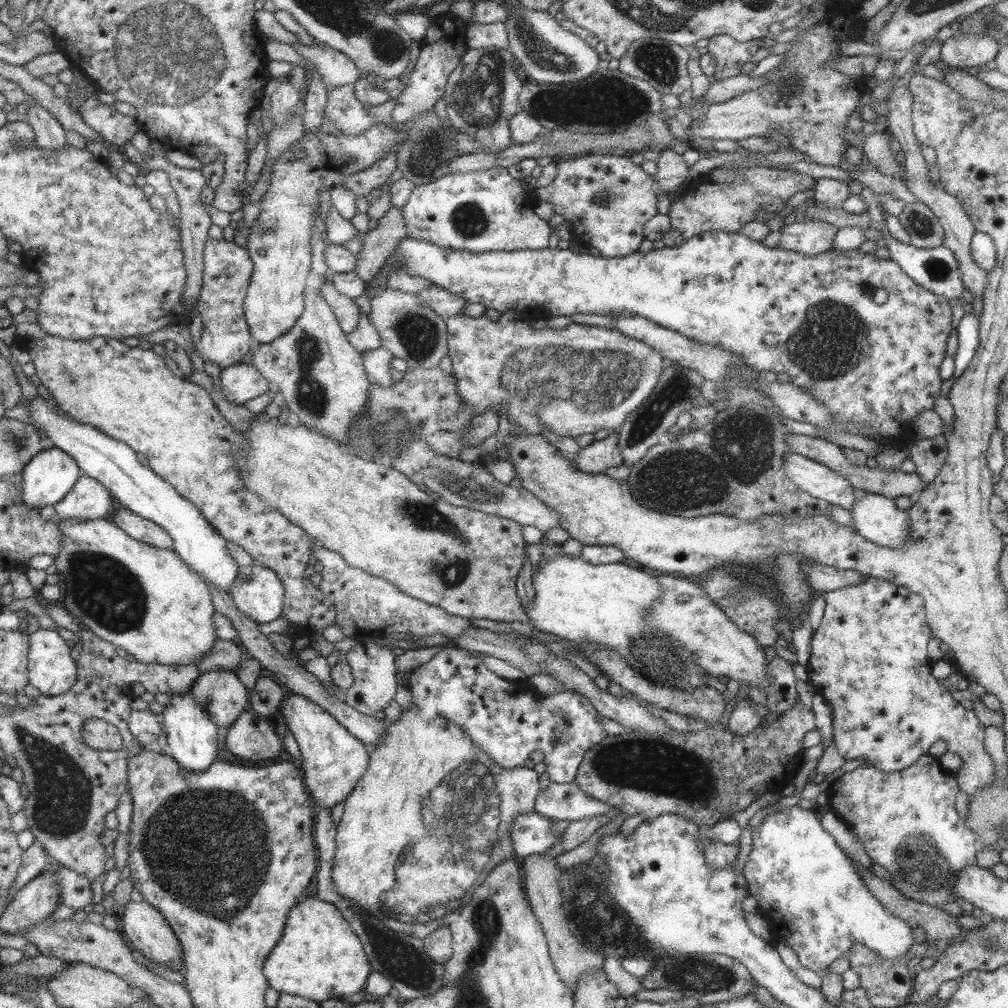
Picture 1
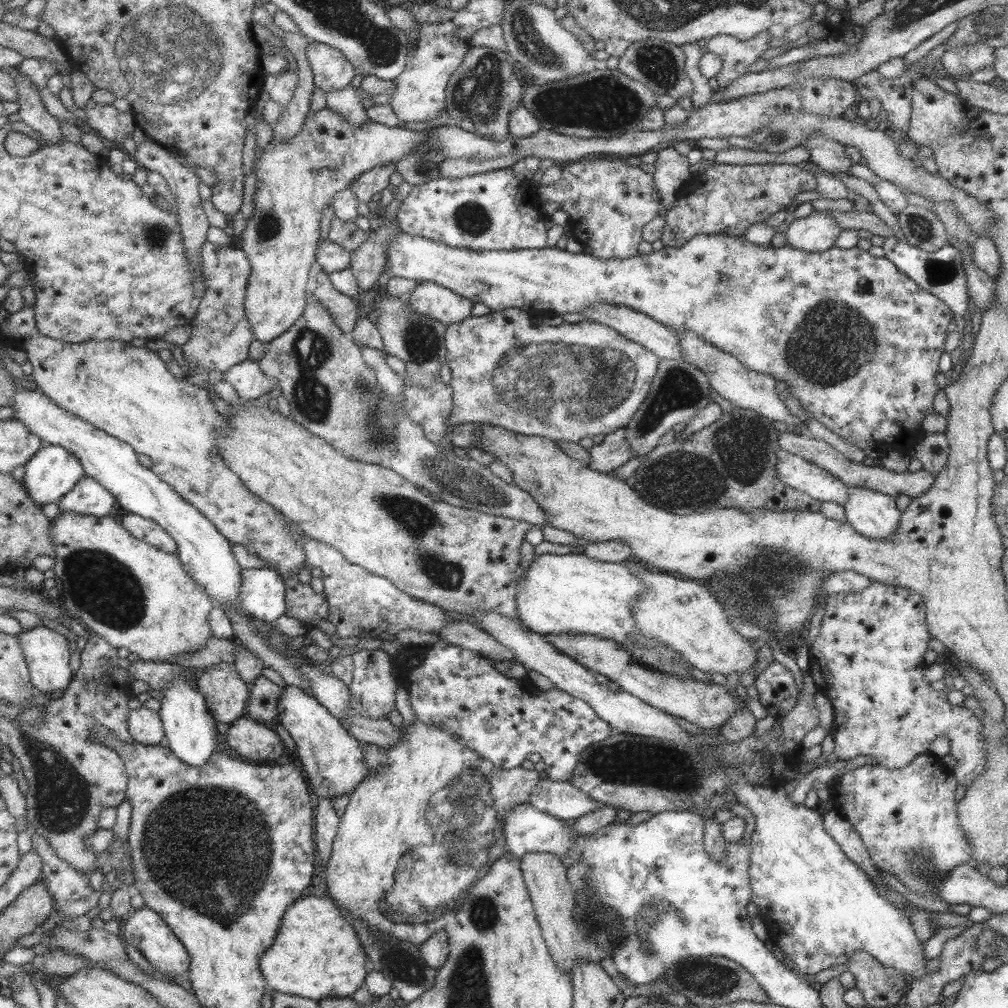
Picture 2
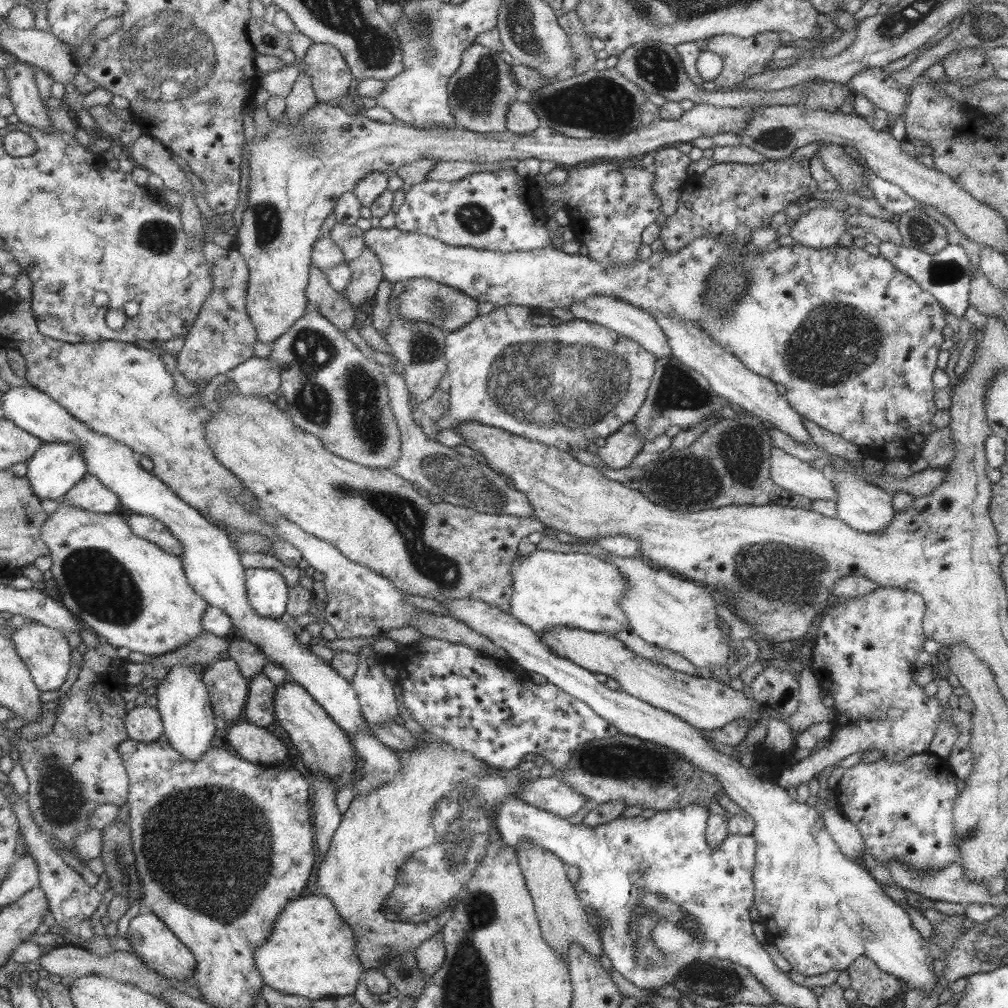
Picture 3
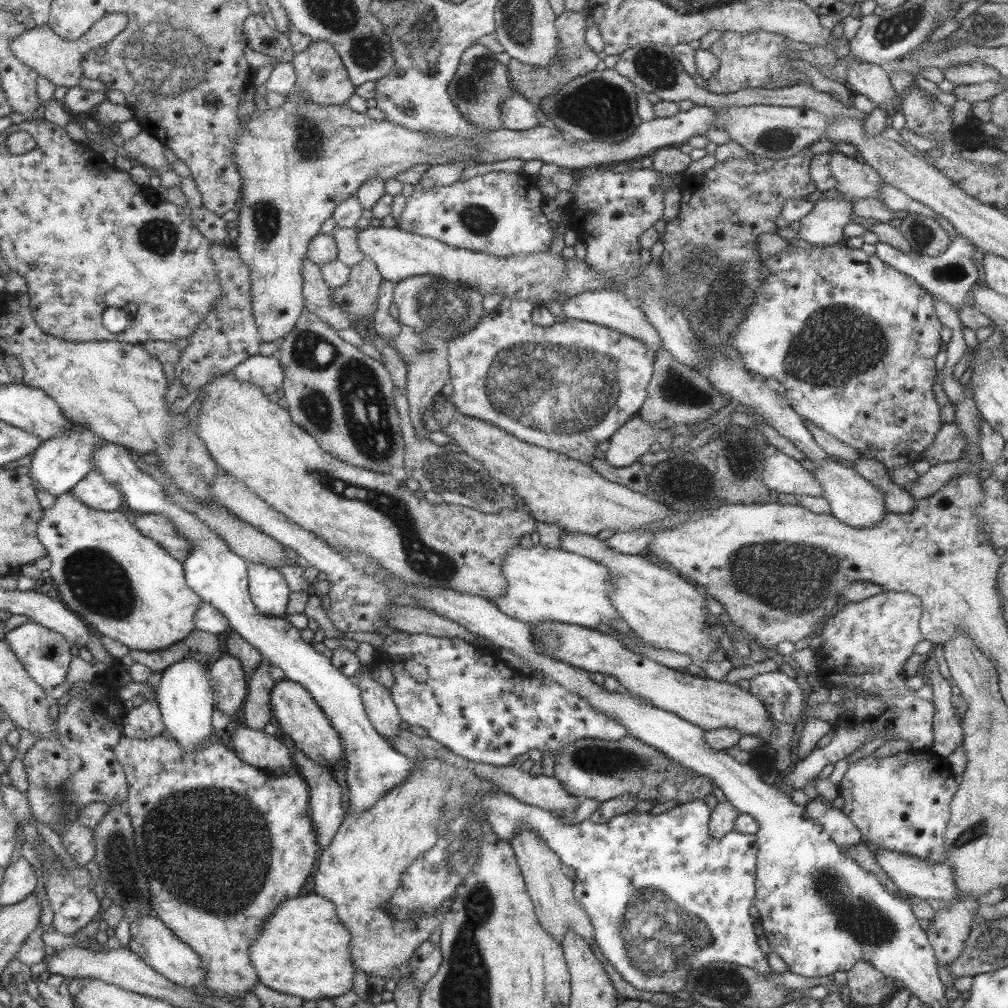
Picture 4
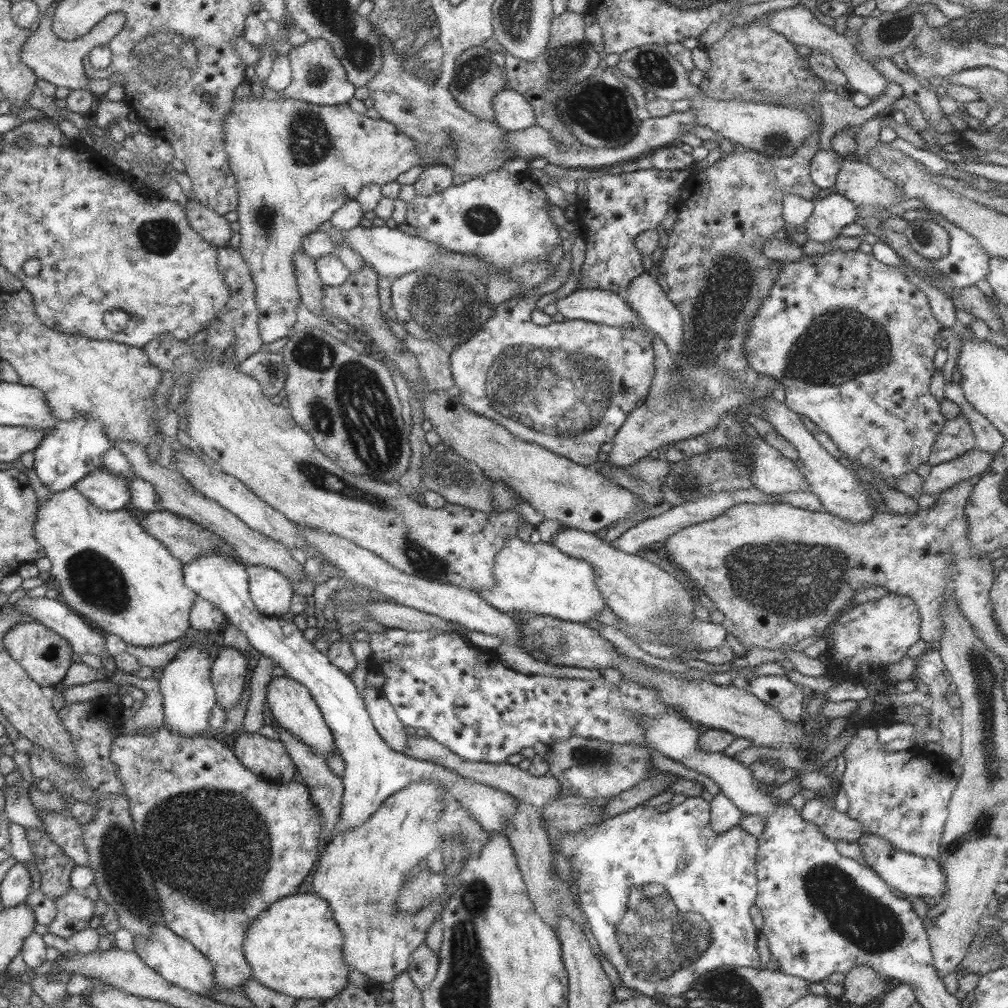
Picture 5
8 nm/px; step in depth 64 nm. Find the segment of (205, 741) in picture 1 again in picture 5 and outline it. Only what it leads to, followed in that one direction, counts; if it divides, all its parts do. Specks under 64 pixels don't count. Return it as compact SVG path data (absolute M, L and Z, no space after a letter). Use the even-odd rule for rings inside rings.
M201 641L181 647L162 668L162 676L157 684L162 696L165 727L175 734L195 737L201 735L201 732L207 728L209 710L215 704L212 683L209 682L209 668L211 668L211 660L207 654L207 646Z

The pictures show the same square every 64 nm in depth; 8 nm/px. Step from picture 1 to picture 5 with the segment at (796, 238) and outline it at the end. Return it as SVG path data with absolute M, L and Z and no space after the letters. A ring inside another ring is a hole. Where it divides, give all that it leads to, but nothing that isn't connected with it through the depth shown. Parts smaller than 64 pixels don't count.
M831 192L824 198L817 199L814 202L813 211L807 222L803 224L801 231L808 236L807 240L826 243L832 241L839 235L839 230L847 224L851 224L858 216L857 206L849 202L837 192Z

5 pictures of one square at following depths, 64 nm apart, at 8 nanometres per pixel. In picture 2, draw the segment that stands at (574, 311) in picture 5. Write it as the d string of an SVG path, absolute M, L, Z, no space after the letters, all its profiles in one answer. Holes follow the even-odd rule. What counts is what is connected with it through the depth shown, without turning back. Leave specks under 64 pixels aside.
M611 303L589 305L585 309L581 309L580 313L581 316L585 316L587 321L604 324L625 338L639 343L639 346L643 346L651 351L658 359L673 359L686 364L686 358L684 358L684 354L680 352L678 347L675 331L671 331L671 329L660 322L655 322L655 319L649 318L646 314L634 311L632 308Z

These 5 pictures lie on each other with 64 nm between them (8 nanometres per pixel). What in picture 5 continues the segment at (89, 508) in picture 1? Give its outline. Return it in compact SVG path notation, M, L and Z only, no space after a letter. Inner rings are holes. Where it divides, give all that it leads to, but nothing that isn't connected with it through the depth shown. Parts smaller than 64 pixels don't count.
M103 469L83 478L75 487L101 510L120 512L132 500L132 490L127 485L127 478L119 478Z

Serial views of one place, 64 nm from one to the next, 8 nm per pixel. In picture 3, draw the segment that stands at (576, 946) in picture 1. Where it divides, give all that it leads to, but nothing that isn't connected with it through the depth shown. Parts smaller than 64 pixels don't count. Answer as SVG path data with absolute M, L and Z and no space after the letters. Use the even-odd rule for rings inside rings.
M523 841L517 850L519 866L522 867L523 878L526 879L530 890L530 897L534 898L535 914L538 915L538 926L542 931L542 938L554 951L557 951L564 959L567 950L574 944L579 944L583 950L595 958L603 955L601 940L595 936L595 929L587 924L589 916L583 903L578 900L574 891L575 885L566 878L566 865L551 851L532 845L529 841Z

